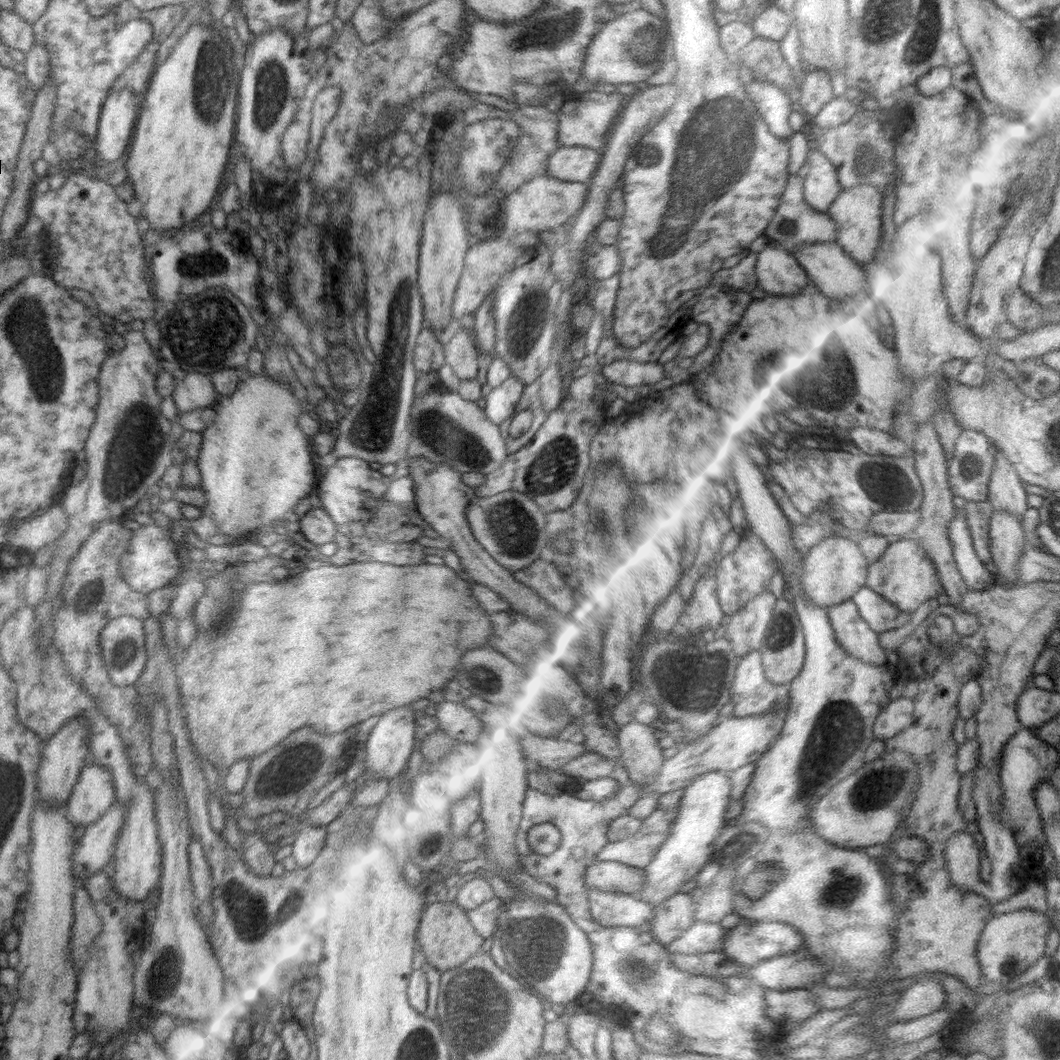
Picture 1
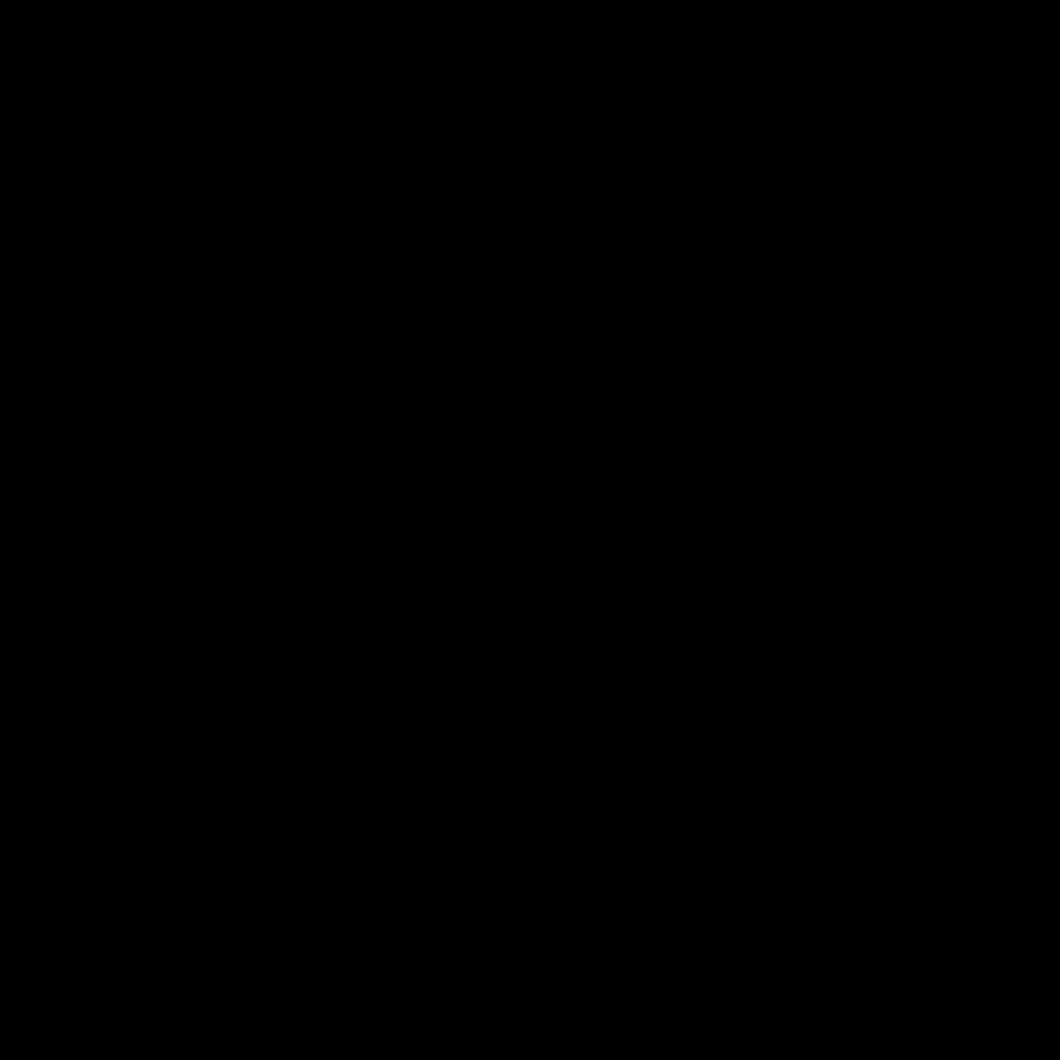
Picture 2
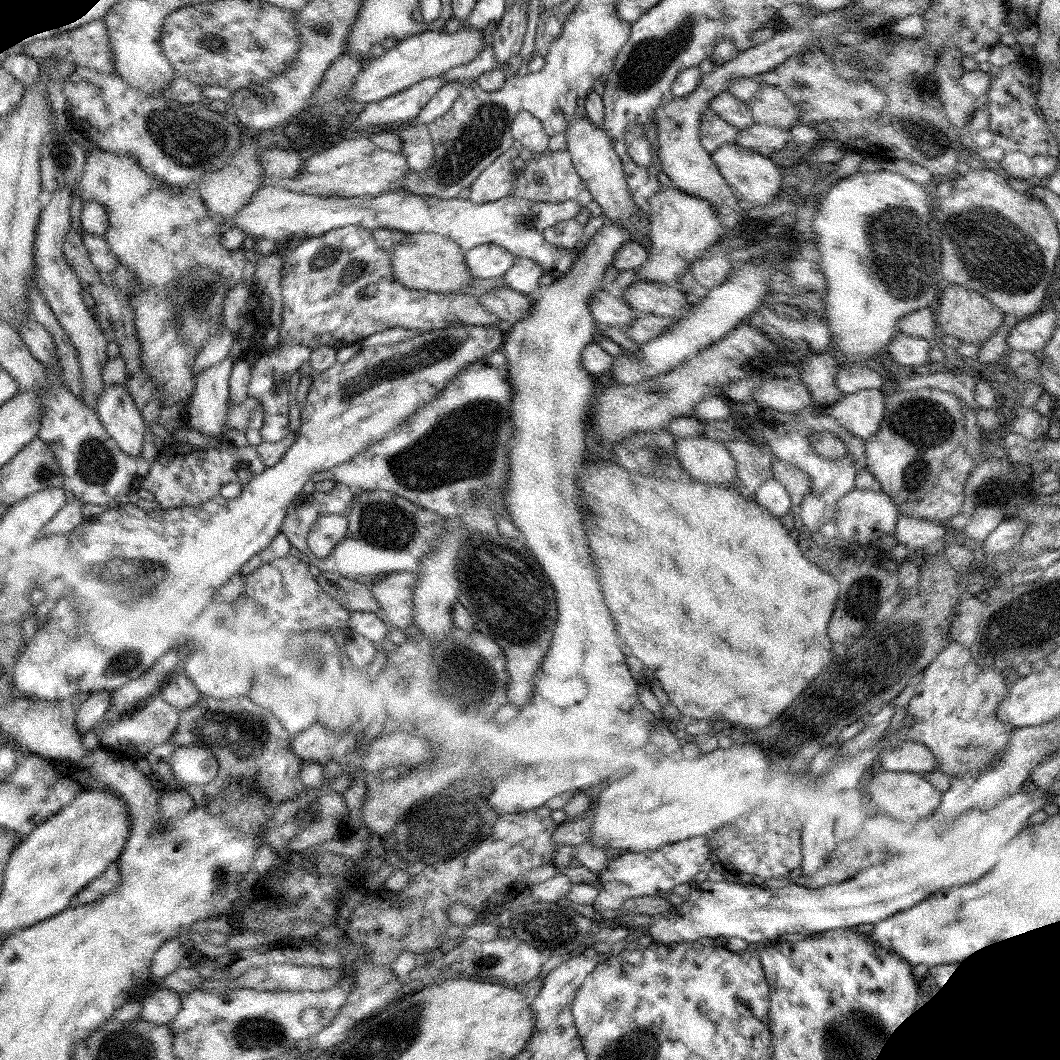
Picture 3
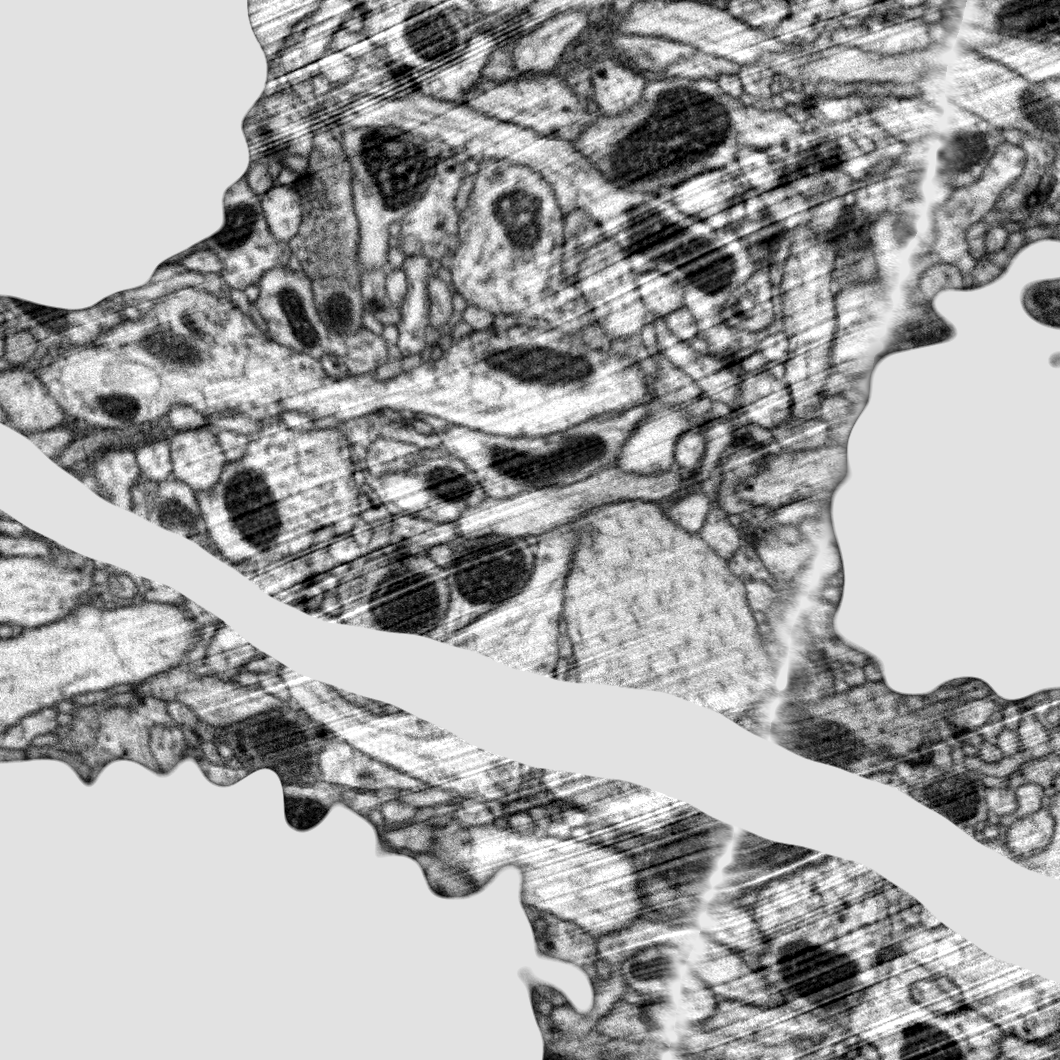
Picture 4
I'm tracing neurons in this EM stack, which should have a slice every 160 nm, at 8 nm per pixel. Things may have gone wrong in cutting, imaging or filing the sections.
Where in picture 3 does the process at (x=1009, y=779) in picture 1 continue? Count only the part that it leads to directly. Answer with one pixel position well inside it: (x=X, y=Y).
(x=492, y=4)

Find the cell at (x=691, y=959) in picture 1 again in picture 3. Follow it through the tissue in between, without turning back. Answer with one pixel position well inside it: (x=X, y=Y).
(x=772, y=110)

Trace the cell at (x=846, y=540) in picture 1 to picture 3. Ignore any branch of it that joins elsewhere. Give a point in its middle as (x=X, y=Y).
(x=427, y=263)

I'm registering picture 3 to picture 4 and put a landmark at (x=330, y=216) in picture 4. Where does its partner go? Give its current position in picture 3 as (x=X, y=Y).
(x=157, y=382)

